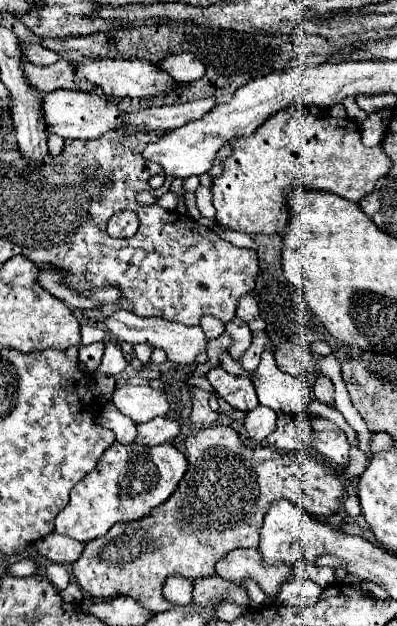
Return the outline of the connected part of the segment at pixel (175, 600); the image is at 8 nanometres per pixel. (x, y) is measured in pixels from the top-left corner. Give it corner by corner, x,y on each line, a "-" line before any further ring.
170,576
162,586
162,596
174,606
192,604
192,580
184,576

